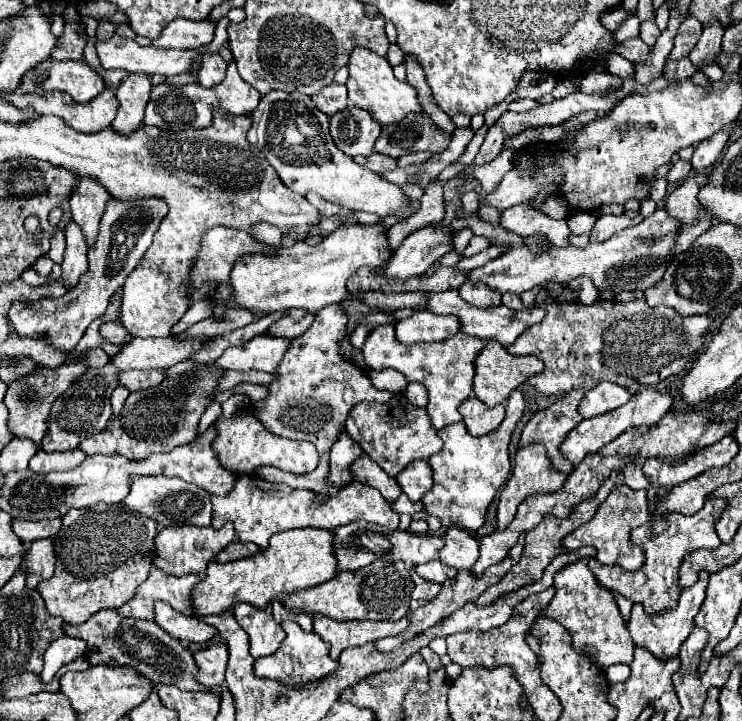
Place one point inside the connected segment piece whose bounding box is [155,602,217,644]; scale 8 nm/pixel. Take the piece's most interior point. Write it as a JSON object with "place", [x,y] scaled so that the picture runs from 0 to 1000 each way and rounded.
{"place":[249,872]}

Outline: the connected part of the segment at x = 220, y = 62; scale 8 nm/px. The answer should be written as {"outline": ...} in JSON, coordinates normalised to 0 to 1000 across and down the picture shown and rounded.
{"outline":[[[276,75],[274,78],[274,92],[271,100],[265,103],[265,111],[276,119],[284,122],[296,117],[305,107],[306,89],[295,75]]]}

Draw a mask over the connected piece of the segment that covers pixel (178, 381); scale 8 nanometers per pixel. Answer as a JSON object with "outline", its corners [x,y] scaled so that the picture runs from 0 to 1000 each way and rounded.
{"outline":[[[292,502],[265,505],[255,519],[222,524],[217,533],[195,541],[177,544],[166,569],[147,585],[144,605],[123,605],[109,613],[109,624],[123,630],[166,630],[174,635],[195,635],[209,627],[228,627],[244,616],[255,616],[265,607],[265,594],[274,571],[284,560],[282,549],[292,538],[292,527],[303,510],[295,510]]]}

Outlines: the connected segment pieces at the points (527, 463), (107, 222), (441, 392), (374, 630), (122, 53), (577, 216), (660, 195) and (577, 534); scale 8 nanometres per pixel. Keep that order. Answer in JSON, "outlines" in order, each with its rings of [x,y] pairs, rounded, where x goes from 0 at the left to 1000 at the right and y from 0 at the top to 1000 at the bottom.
{"outlines":[[[[713,616],[713,619],[699,621],[697,632],[694,632],[694,649],[689,652],[689,660],[686,660],[681,677],[675,680],[675,691],[670,699],[670,735],[681,735],[686,730],[686,724],[694,718],[697,702],[705,693],[705,688],[713,688],[721,680],[748,682],[751,677],[756,677],[761,663],[764,663],[764,657],[745,649],[732,616]]],[[[150,275],[142,300],[136,302],[136,322],[131,338],[120,347],[120,374],[109,383],[104,399],[93,402],[82,413],[58,413],[44,422],[20,419],[12,430],[12,447],[28,469],[53,469],[66,474],[74,485],[96,488],[109,472],[115,455],[142,436],[147,413],[166,399],[168,386],[190,363],[195,347],[206,336],[206,322],[214,316],[220,300],[225,300],[225,283],[212,275],[190,277],[155,277]]],[[[530,449],[505,452],[492,477],[489,477],[489,494],[492,505],[503,513],[513,510],[532,510],[549,521],[551,530],[565,530],[578,541],[578,560],[575,574],[581,580],[581,588],[594,596],[602,588],[619,585],[624,577],[619,574],[619,560],[629,555],[637,544],[637,521],[640,521],[640,497],[654,483],[654,474],[646,469],[627,466],[627,460],[619,460],[611,466],[611,472],[597,472],[589,477],[554,477],[543,480],[532,472],[532,455]]],[[[427,857],[425,860],[425,877],[446,896],[443,910],[449,915],[457,913],[457,907],[470,896],[489,896],[495,890],[513,888],[519,882],[535,882],[551,868],[549,857],[540,860],[449,860],[449,857]]],[[[301,22],[295,31],[292,31],[292,44],[290,44],[290,55],[271,67],[271,69],[255,69],[255,72],[244,72],[244,69],[222,69],[222,67],[193,67],[187,64],[182,55],[174,55],[174,53],[163,53],[158,47],[152,47],[150,55],[144,58],[136,58],[131,55],[128,58],[128,69],[131,69],[131,78],[133,78],[133,86],[142,97],[150,97],[150,94],[160,94],[160,97],[171,97],[171,100],[193,100],[193,103],[220,103],[220,105],[233,105],[233,103],[252,103],[255,100],[255,92],[257,92],[257,83],[263,83],[265,78],[274,78],[276,72],[295,72],[295,67],[301,61],[306,61],[306,33],[309,33],[309,25]]],[[[794,291],[794,294],[772,294],[767,302],[764,302],[764,311],[767,311],[767,319],[772,325],[794,325],[802,305],[805,305],[807,294],[805,291]]],[[[885,247],[875,264],[875,275],[880,275],[883,280],[891,280],[899,272],[899,250],[896,247]]],[[[842,671],[829,674],[818,693],[807,702],[805,713],[786,727],[783,732],[778,732],[775,738],[770,738],[767,743],[761,743],[759,757],[764,763],[775,763],[783,757],[799,757],[805,760],[805,777],[810,777],[810,782],[837,782],[837,788],[842,791],[861,791],[867,785],[867,763],[861,757],[853,757],[853,752],[848,749],[848,741],[856,730],[864,730],[867,724],[875,724],[877,713],[872,707],[872,682],[869,680],[850,680]]]]}

